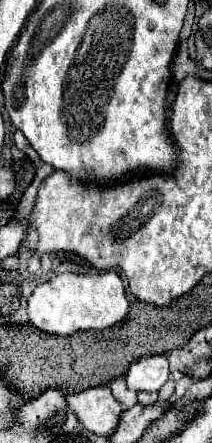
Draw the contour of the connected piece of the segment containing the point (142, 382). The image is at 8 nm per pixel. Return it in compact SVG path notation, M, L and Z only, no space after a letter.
M148 355L132 363L132 389L158 391L168 381L166 355Z

